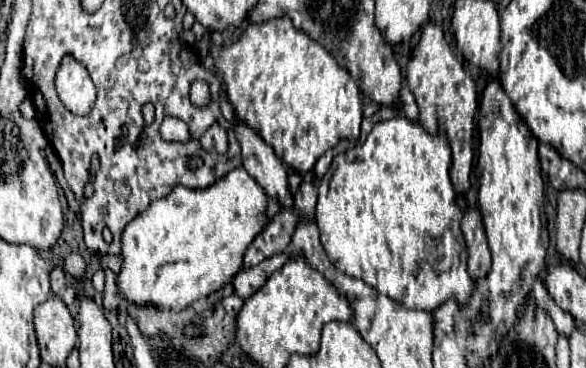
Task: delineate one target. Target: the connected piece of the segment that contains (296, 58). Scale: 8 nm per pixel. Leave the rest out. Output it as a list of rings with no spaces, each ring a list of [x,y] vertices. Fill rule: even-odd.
[[[289,16],[273,18],[263,24],[253,24],[245,34],[229,48],[221,48],[211,54],[217,74],[223,74],[229,102],[237,110],[237,116],[253,128],[267,144],[275,148],[275,154],[291,168],[307,174],[317,158],[341,140],[357,140],[363,120],[361,92],[347,70],[341,70],[335,58],[305,32],[295,30]]]

